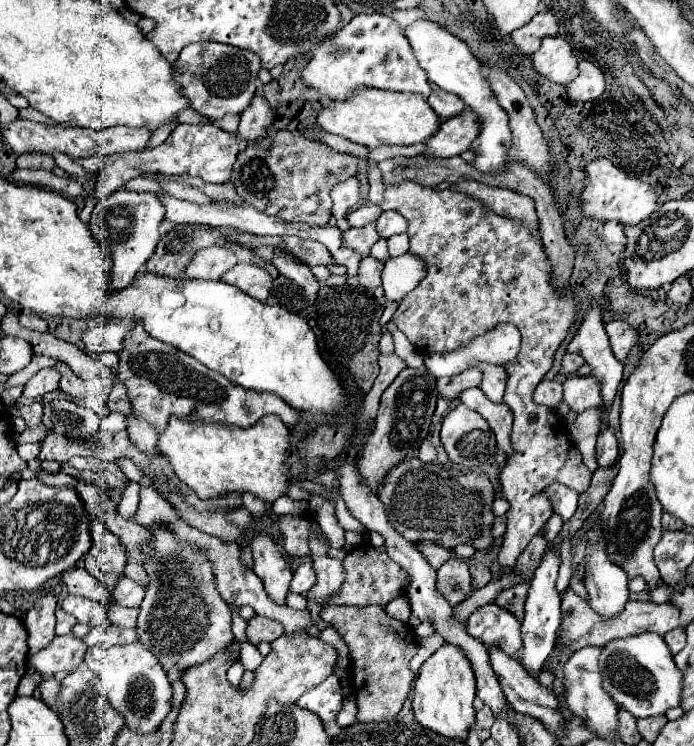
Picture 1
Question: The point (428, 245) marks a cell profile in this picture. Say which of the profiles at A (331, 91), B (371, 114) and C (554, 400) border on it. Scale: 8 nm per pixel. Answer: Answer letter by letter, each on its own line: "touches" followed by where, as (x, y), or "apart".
A: apart
B: apart
C: touches (543, 404)

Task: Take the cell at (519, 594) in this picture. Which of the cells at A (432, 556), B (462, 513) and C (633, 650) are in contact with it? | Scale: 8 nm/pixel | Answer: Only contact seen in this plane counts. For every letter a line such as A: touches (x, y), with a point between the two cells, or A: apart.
A: apart
B: apart
C: apart

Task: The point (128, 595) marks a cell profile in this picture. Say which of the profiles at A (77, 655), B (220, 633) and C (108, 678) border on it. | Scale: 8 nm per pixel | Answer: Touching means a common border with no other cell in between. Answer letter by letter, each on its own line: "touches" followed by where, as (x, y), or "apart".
A: apart
B: touches (143, 597)
C: apart

